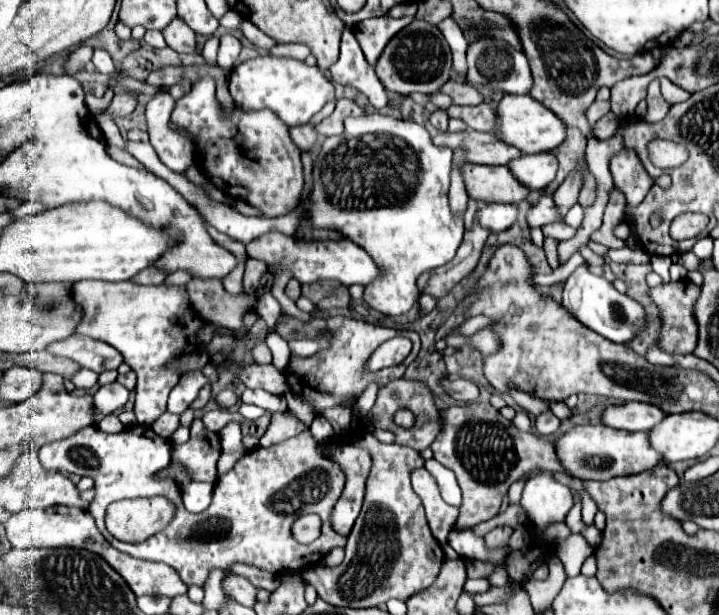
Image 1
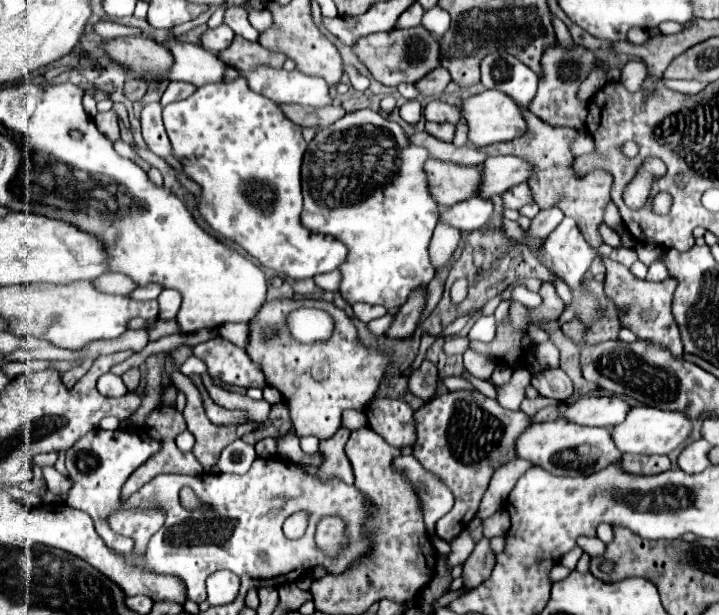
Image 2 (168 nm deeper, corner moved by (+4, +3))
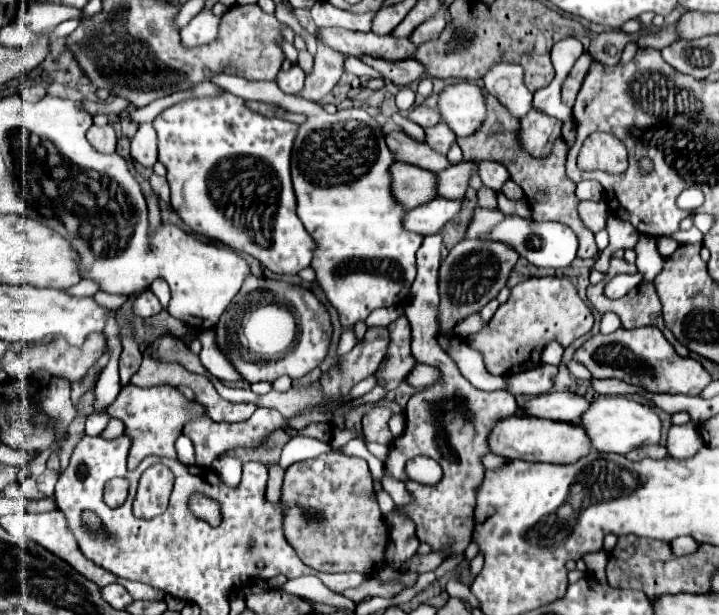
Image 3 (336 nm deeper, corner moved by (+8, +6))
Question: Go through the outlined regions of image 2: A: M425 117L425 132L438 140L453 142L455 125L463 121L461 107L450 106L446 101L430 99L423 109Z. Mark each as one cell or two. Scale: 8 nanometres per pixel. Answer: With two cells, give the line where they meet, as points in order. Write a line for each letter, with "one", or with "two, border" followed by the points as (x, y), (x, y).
A: two, border (426, 121), (441, 122), (455, 124)

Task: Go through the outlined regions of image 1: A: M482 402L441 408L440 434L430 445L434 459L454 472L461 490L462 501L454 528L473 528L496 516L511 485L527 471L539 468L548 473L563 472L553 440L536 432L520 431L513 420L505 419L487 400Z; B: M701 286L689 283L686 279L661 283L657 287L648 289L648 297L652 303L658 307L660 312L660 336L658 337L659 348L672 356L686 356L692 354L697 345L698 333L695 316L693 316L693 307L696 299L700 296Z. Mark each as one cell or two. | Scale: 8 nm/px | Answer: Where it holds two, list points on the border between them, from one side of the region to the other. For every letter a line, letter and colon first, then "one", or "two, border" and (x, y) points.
A: one
B: one

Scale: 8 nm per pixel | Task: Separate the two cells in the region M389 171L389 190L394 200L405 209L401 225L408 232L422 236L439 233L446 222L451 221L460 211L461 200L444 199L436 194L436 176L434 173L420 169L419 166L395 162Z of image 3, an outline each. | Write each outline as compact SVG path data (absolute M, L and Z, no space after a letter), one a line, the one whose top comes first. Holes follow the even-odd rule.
M395 162L388 171L389 190L403 209L411 210L423 203L436 200L434 173L402 162Z
M437 196L436 200L405 210L401 225L408 232L419 233L422 236L433 235L439 233L446 222L456 216L460 207L461 200Z

